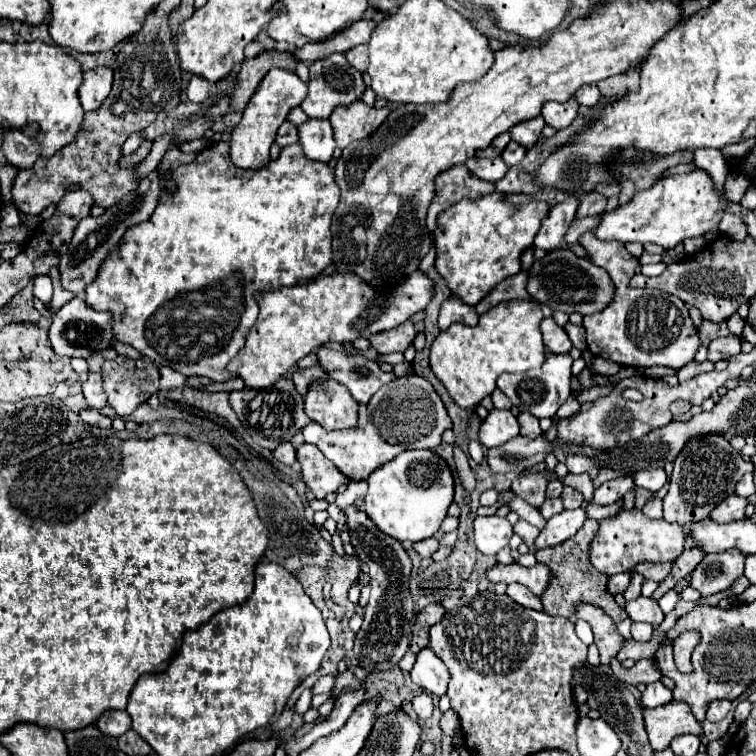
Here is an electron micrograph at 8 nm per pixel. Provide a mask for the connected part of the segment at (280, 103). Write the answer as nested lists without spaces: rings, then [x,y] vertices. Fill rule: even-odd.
[[[272,67],[270,73],[262,79],[258,91],[244,109],[242,121],[234,127],[234,133],[230,137],[230,155],[234,165],[242,169],[262,169],[264,165],[268,165],[270,145],[276,139],[278,127],[286,121],[288,113],[294,107],[298,107],[300,101],[304,101],[306,95],[308,95],[308,87],[306,83],[302,83],[302,79],[296,73],[284,71],[280,67]]]

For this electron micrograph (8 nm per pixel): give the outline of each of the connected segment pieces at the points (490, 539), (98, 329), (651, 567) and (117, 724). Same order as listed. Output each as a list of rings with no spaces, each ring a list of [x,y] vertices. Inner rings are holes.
[[[476,517],[474,519],[474,537],[478,551],[486,555],[496,555],[504,549],[512,537],[512,525],[506,517]]]
[[[74,297],[60,311],[54,313],[50,325],[50,343],[54,347],[54,353],[62,357],[66,355],[88,359],[92,353],[102,353],[116,343],[116,335],[112,333],[112,313],[94,311],[82,297]]]
[[[638,563],[634,571],[642,573],[646,579],[652,581],[664,581],[672,569],[672,563]]]
[[[106,711],[96,723],[96,727],[104,735],[112,735],[112,737],[124,735],[130,729],[130,725],[132,725],[132,721],[126,711]]]

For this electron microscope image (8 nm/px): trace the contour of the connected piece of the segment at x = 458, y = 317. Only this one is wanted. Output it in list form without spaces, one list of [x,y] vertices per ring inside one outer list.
[[[450,297],[442,303],[440,307],[440,317],[438,317],[438,325],[440,329],[448,329],[452,323],[464,323],[464,325],[476,325],[478,323],[478,313],[472,305],[464,305],[464,301],[460,301],[458,297]]]

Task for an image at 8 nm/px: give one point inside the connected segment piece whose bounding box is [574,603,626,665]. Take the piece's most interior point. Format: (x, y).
(608, 638)

